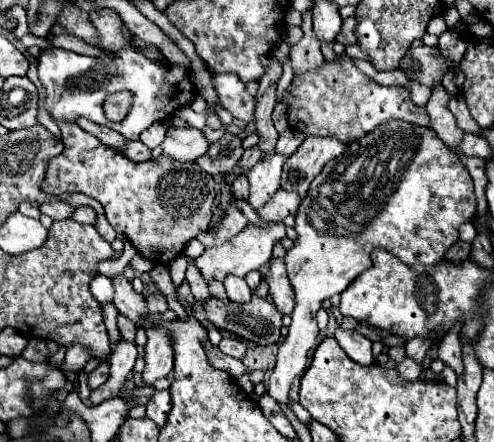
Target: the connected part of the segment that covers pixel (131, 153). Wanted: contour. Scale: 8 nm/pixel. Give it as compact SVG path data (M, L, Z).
M127 141L127 153L123 153L127 159L139 163L139 161L147 161L149 159L149 149L141 143L141 141Z

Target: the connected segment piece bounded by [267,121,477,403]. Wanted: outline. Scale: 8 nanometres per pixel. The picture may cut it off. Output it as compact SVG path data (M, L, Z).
M389 121L355 143L347 145L347 149L331 159L323 171L313 179L307 197L299 205L299 213L295 215L297 239L295 245L285 253L287 277L293 287L295 307L291 313L289 333L279 345L277 363L271 371L267 393L279 401L287 403L289 385L295 377L303 375L307 369L307 351L315 345L317 339L317 321L315 313L321 309L321 303L335 293L343 293L347 285L371 267L369 253L373 247L383 247L393 253L403 263L423 263L435 265L443 259L445 251L457 243L459 225L471 221L477 213L477 201L473 195L473 179L459 157L437 137L433 129L417 127L405 121Z

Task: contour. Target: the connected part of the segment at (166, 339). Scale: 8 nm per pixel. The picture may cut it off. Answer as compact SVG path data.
M145 329L147 343L145 343L145 371L143 381L145 385L153 385L153 381L167 377L173 369L173 349L171 349L171 333L167 329Z

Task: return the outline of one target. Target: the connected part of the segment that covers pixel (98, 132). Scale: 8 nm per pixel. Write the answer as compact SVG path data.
M79 117L79 121L77 121L77 125L79 125L83 131L95 135L95 137L97 137L101 143L105 143L107 147L113 147L115 151L123 151L123 147L125 147L125 137L119 135L117 131L113 131L113 129L109 129L109 127L103 127L103 125L95 125L95 123L91 123L89 119L81 119L81 117Z

